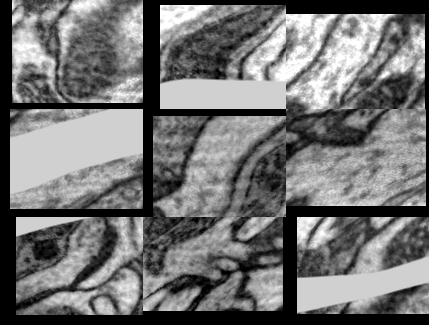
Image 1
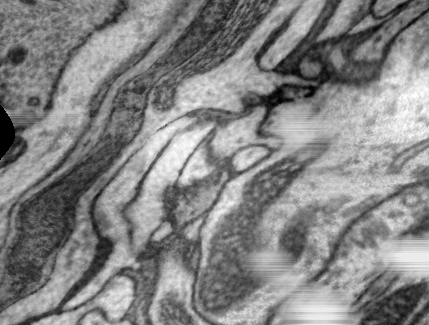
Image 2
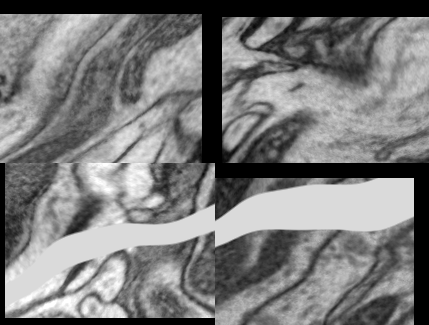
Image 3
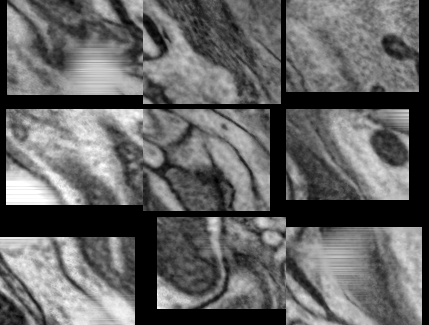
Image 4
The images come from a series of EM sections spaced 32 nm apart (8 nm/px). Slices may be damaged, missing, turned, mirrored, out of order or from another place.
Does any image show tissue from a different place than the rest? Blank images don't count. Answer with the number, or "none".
none

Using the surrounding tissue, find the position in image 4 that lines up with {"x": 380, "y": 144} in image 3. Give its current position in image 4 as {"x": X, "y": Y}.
{"x": 25, "y": 116}

